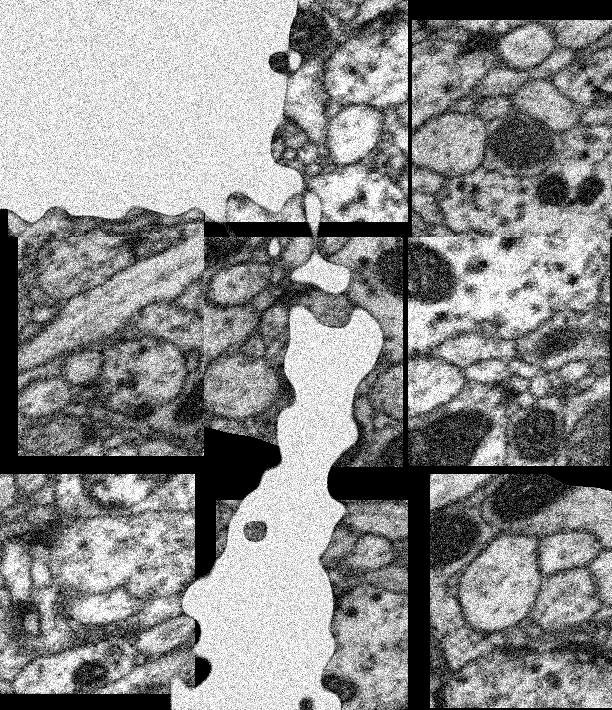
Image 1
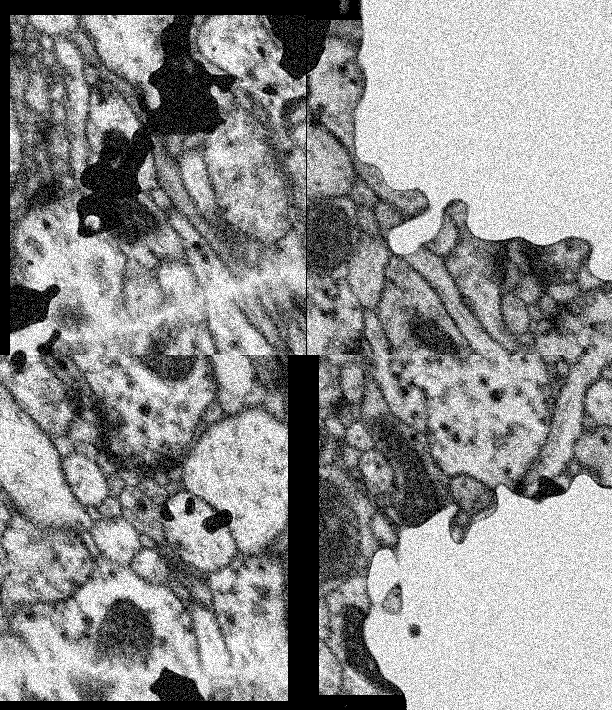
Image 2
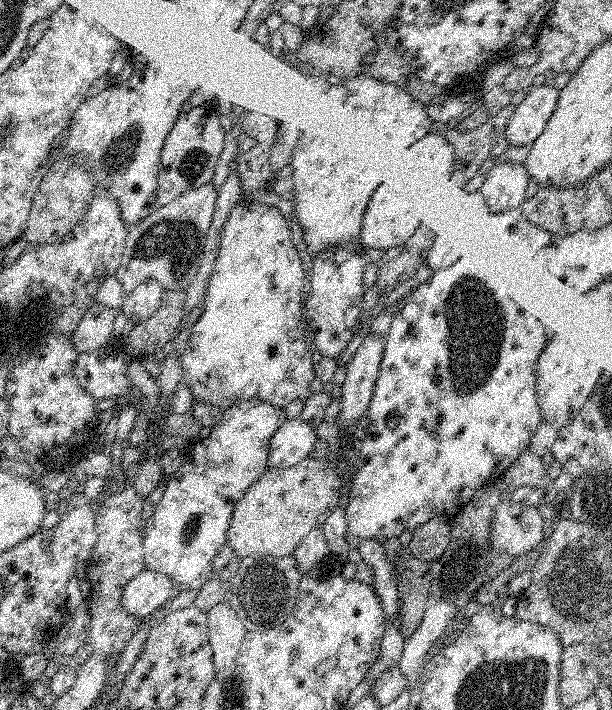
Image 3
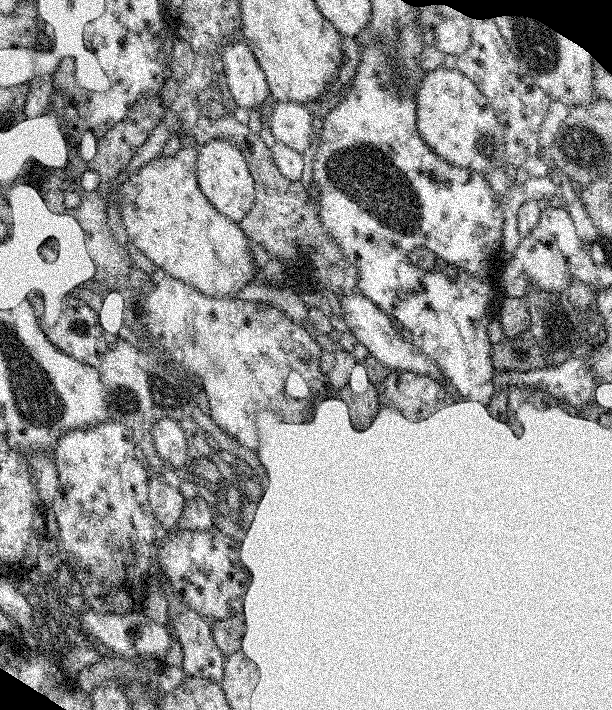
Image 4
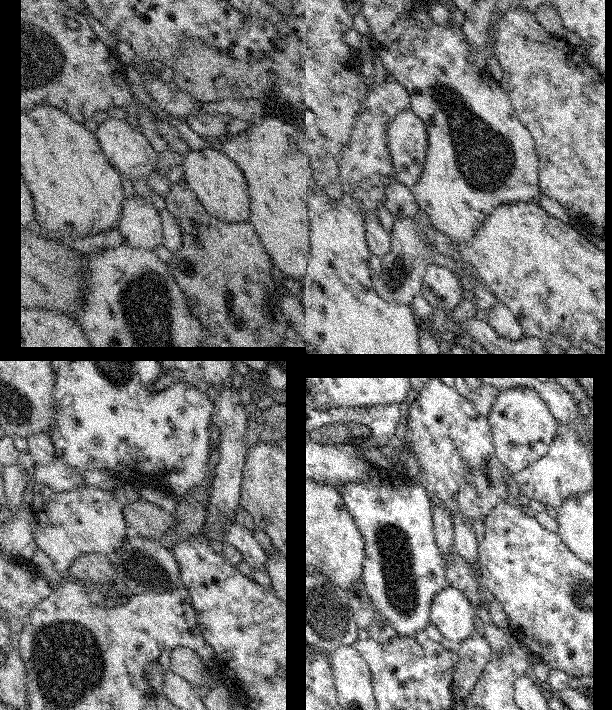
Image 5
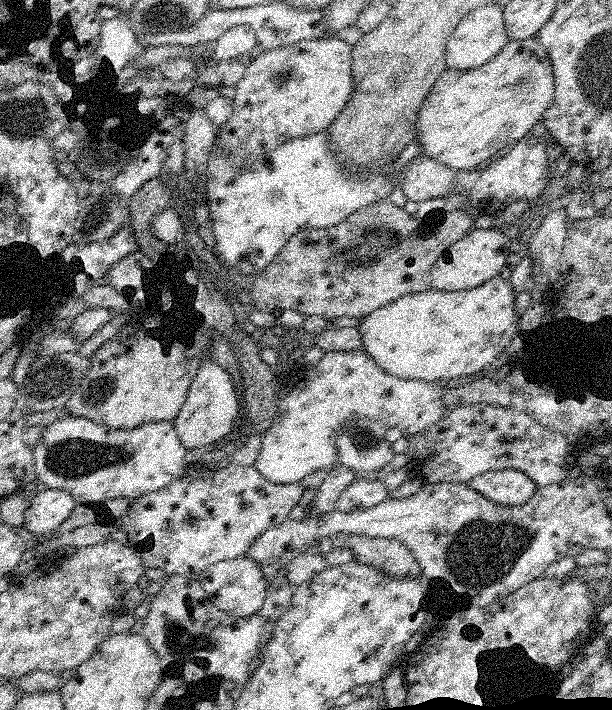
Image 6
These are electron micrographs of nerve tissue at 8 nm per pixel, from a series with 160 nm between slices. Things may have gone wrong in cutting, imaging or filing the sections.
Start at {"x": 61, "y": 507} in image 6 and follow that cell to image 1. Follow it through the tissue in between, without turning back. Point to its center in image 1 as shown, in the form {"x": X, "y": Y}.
{"x": 525, "y": 48}

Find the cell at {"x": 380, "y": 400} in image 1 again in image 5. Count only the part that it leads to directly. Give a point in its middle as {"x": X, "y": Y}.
{"x": 7, "y": 366}

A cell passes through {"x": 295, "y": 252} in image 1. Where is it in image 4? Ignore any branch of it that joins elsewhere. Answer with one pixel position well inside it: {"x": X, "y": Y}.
{"x": 292, "y": 123}

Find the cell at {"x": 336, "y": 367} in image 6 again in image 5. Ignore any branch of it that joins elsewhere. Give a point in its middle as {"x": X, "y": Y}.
{"x": 329, "y": 311}

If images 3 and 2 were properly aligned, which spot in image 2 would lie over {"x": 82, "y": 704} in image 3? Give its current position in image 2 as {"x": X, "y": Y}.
{"x": 502, "y": 348}

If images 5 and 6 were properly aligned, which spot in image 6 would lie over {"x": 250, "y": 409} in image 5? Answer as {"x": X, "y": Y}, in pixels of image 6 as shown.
{"x": 259, "y": 317}

